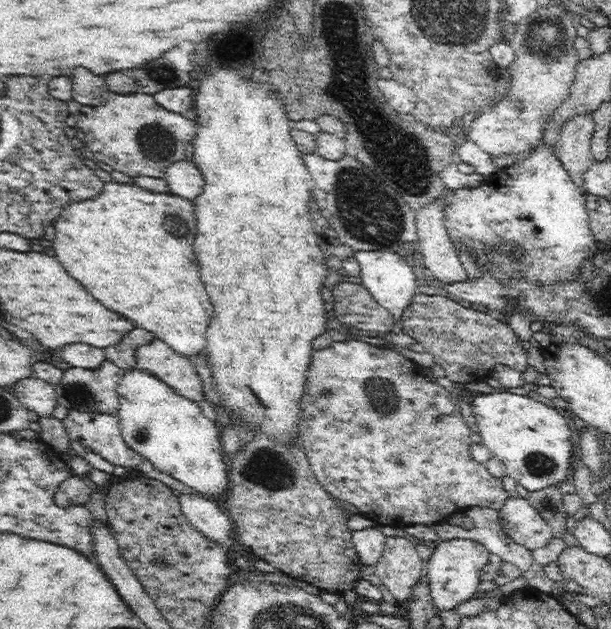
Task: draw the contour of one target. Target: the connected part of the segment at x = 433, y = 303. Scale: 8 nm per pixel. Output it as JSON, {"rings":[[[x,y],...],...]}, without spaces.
{"rings":[[[415,293],[411,304],[407,305],[396,322],[401,332],[417,340],[426,352],[433,354],[434,364],[442,366],[446,377],[459,388],[467,383],[481,383],[483,374],[490,374],[492,368],[499,363],[519,371],[525,371],[528,366],[526,350],[521,347],[519,338],[509,325],[501,326],[488,313],[480,312],[477,308],[465,307],[446,296]]]}

